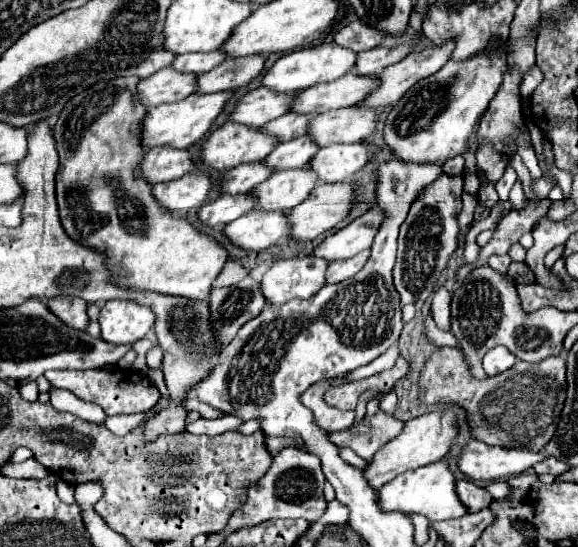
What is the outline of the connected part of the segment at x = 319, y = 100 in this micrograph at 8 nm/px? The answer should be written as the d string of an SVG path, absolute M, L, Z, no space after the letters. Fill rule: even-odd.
M348 73L342 79L318 83L316 87L308 87L306 91L302 91L292 105L292 111L318 115L322 111L352 107L362 103L378 87L380 81L374 75Z

